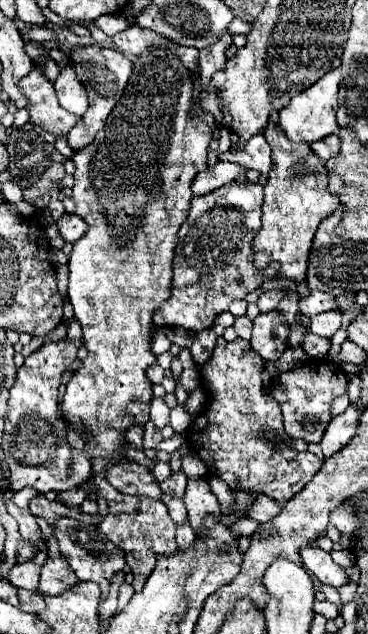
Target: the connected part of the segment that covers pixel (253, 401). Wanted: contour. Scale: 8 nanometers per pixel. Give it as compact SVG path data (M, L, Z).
M219 337L213 357L205 365L205 371L201 371L201 383L203 383L201 387L205 387L205 395L209 401L203 413L199 413L189 427L189 447L195 453L199 453L199 457L205 461L213 477L223 479L233 489L233 493L237 495L237 505L235 505L237 509L251 505L249 491L263 493L273 501L285 505L293 495L297 495L309 483L309 479L313 479L313 475L321 467L321 463L297 463L299 453L291 449L291 437L283 429L281 407L279 403L273 401L271 395L263 393L263 381L261 381L263 367L265 361L249 347L249 341L235 339L227 343L223 337Z

